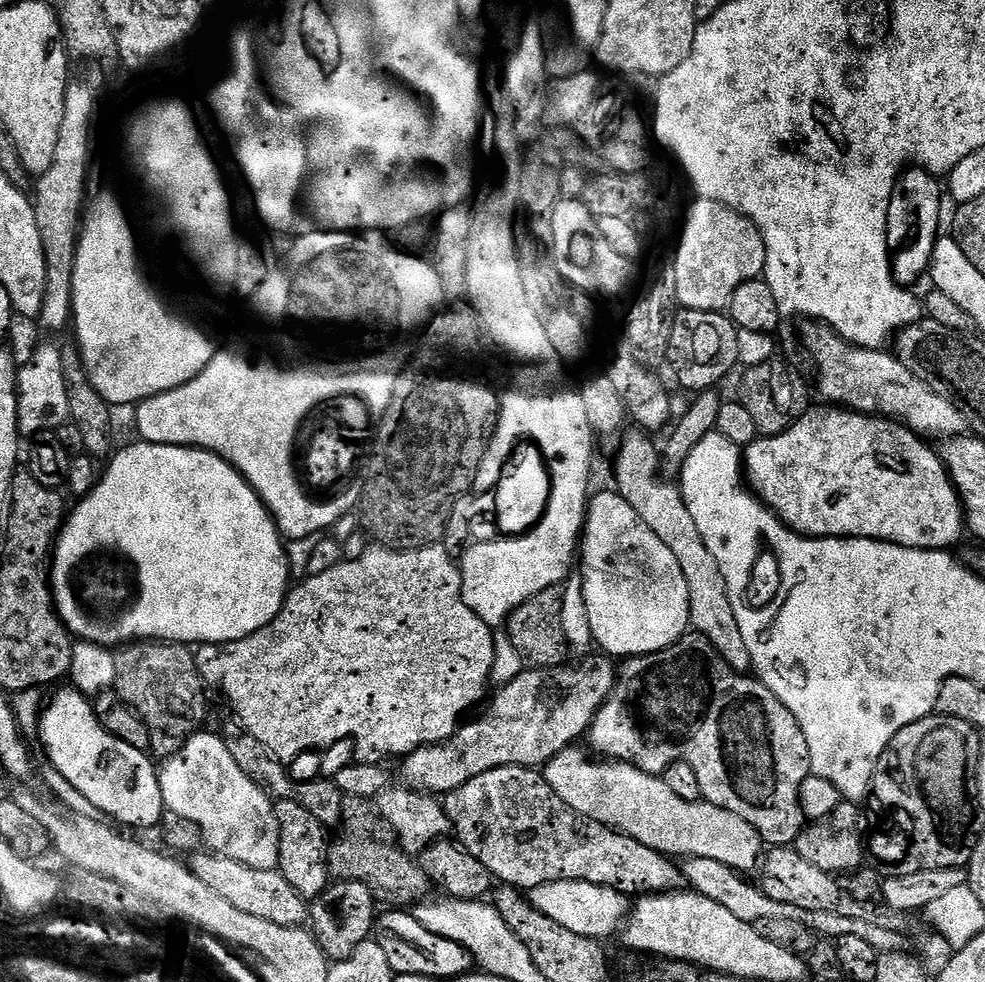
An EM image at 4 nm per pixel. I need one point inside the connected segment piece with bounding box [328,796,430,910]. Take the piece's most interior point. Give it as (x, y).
(367, 850)

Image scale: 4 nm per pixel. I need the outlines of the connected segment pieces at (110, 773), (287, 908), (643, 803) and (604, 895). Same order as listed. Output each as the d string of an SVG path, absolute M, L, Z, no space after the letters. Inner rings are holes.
M66 688L47 701L40 716L38 738L48 754L47 761L82 793L93 809L114 818L124 826L146 830L163 823L166 814L157 765L145 752L136 750L121 739L114 738L96 718L95 707L86 695Z
M201 850L191 857L190 867L193 875L210 886L214 894L226 898L226 902L238 906L238 910L246 910L246 914L254 914L254 918L266 918L266 922L274 922L277 926L301 927L309 919L310 904L304 897L286 882L286 878L276 868L270 870L254 870L254 866L246 866L242 862L234 862L230 858Z
M573 746L562 750L542 768L544 781L566 802L566 806L570 806L578 815L590 818L599 824L605 824L615 832L621 832L642 842L642 846L650 846L654 850L663 852L669 858L687 858L689 856L714 858L714 862L722 862L741 874L757 871L762 860L762 852L760 856L762 841L758 830L754 830L754 826L750 826L750 822L738 818L738 814L734 814L730 810L722 810L700 798L684 800L668 785L667 779L652 776L649 772L635 768L633 764L595 759L591 760L580 749L580 746Z
M563 880L560 883L544 883L531 889L529 900L540 913L583 937L606 940L606 937L616 933L623 927L631 903L629 897L614 890L612 887L600 887L594 883L582 883L579 880ZM629 900L629 904L628 904Z

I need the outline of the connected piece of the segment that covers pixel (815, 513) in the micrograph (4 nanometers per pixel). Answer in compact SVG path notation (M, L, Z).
M843 406L824 407L828 408L801 416L782 434L761 436L743 449L742 462L751 491L801 536L880 540L922 550L955 549L960 535L966 532L966 513L939 451L895 420L866 416Z

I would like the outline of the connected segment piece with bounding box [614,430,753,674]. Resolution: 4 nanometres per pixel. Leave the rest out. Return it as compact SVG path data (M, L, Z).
M636 430L633 436L628 434L621 439L618 453L614 458L616 459L617 484L615 484L615 487L618 489L620 497L626 502L630 502L630 506L634 506L638 518L642 518L642 522L646 522L646 526L650 526L650 530L654 530L654 534L658 534L658 538L662 538L662 542L666 542L666 546L670 546L674 558L678 558L678 566L682 566L682 574L686 574L686 586L690 590L691 627L715 646L716 653L734 671L745 674L751 673L753 667L750 650L746 650L746 638L742 638L742 626L738 626L738 618L734 618L734 606L730 602L730 594L726 590L726 578L722 578L722 566L718 566L718 561L714 559L714 554L710 554L706 542L702 542L698 522L694 522L694 517L691 516L690 510L686 506L683 491L675 483L672 483L673 485L663 484L660 481L660 476L662 477L662 452L659 447L655 448L647 439L651 440L640 430Z

